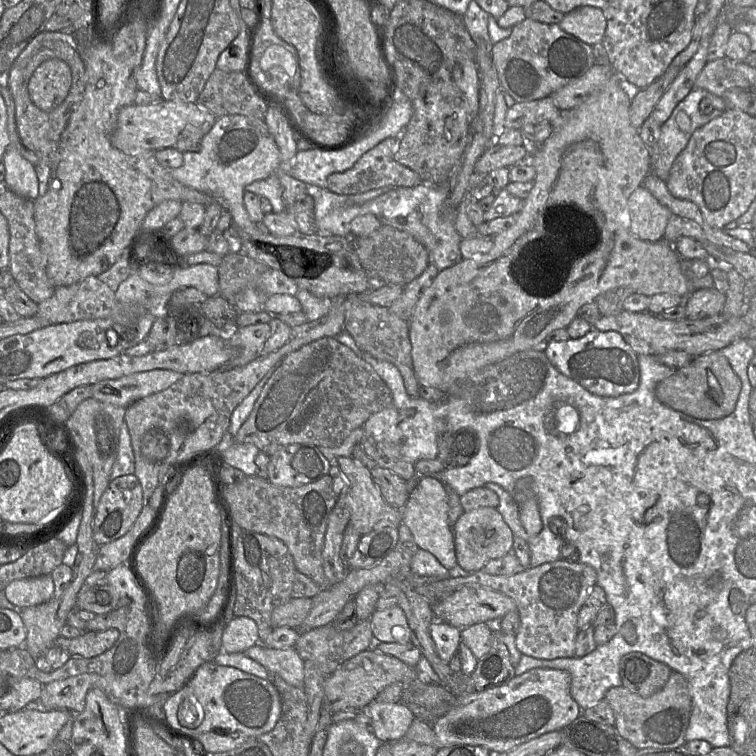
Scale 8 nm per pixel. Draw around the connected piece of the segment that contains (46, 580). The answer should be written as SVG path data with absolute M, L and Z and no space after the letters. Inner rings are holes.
M51 574L17 579L10 582L3 591L13 605L26 608L52 599L54 582Z

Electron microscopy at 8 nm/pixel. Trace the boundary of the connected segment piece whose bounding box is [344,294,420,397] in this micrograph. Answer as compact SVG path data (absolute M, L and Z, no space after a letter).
M357 294L344 297L344 331L354 339L358 348L374 358L395 365L403 378L406 392L411 397L419 396L419 383L414 371L409 339L409 322L399 318L389 308L373 305L362 300Z

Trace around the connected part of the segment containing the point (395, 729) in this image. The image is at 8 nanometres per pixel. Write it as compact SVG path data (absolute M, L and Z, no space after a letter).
M372 701L362 709L370 716L374 735L382 742L395 742L404 738L414 718L406 705Z

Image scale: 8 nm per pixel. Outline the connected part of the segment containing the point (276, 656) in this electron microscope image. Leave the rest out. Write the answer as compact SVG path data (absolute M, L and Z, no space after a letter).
M257 643L243 654L261 664L269 675L279 676L292 686L304 688L304 661L295 647L272 649Z

